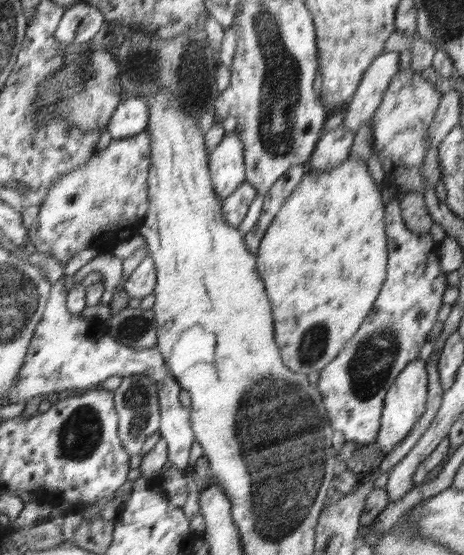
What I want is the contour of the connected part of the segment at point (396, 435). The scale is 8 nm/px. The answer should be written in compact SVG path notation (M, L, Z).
M416 358L404 367L404 370L396 377L396 380L390 385L383 405L380 428L375 438L376 446L381 452L390 452L394 450L400 442L410 434L414 425L420 421L424 414L428 394L428 373L426 360Z

